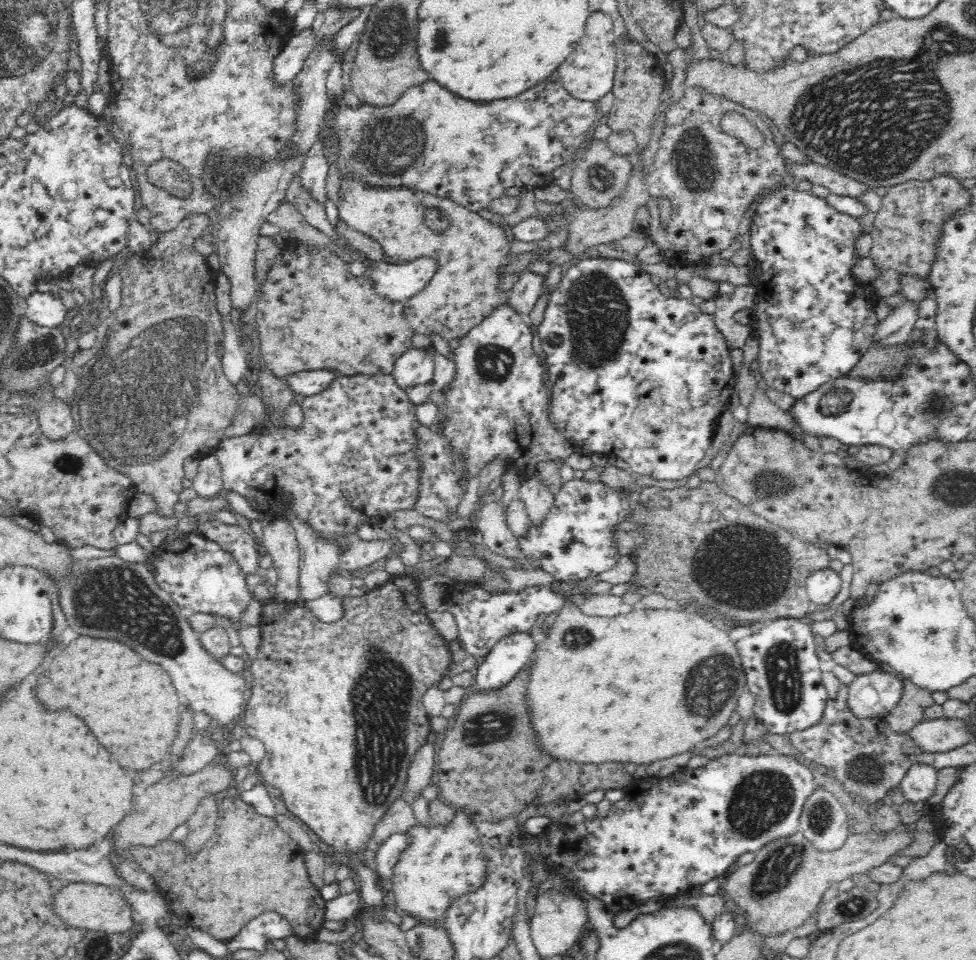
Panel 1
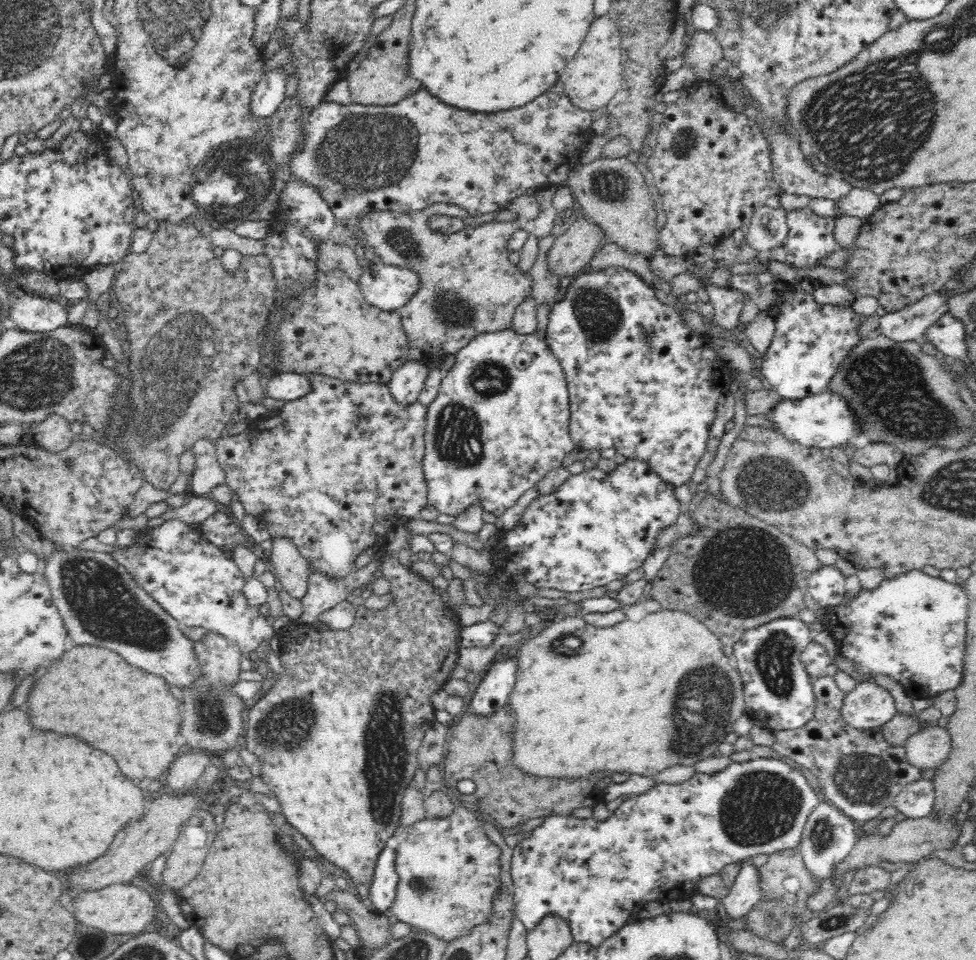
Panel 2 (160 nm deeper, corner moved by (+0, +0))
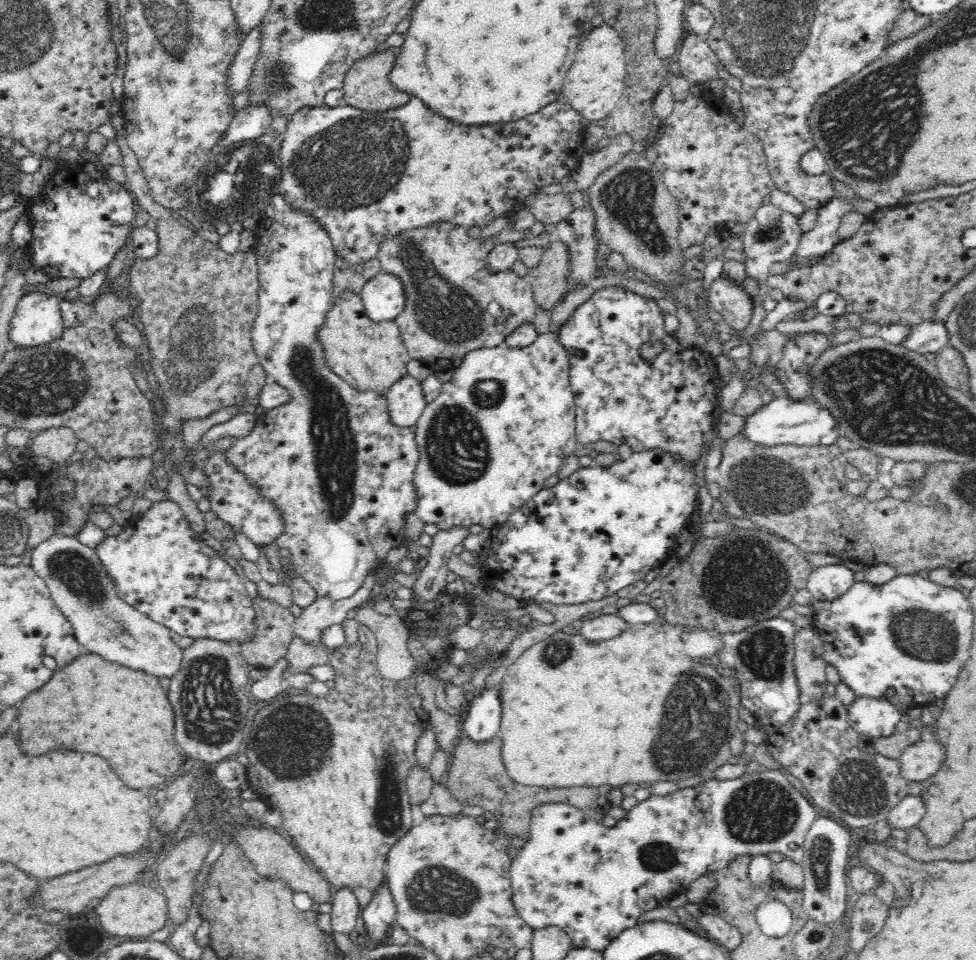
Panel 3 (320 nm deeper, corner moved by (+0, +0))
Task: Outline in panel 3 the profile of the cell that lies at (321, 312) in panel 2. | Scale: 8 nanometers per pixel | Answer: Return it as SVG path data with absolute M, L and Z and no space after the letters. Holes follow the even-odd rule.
M350 288L342 290L336 298L332 298L331 307L326 312L326 316L324 316L324 322L315 332L315 339L322 347L323 361L328 370L331 370L342 378L344 382L348 382L348 385L360 392L376 391L386 396L390 386L396 382L396 379L407 373L406 364L411 359L411 356L404 346L404 341L396 322L390 320L375 322L367 314L362 297L356 292L352 292Z

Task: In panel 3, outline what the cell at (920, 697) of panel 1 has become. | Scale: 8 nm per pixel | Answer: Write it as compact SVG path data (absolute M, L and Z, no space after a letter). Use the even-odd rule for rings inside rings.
M902 717L890 736L882 736L873 740L874 749L878 755L887 758L900 758L908 746L922 738L918 728Z

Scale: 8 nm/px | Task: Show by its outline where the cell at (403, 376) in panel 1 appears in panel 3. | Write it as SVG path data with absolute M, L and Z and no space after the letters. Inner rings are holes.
M408 373L396 379L390 386L386 398L391 421L400 426L416 425L427 405L418 376L414 378Z

